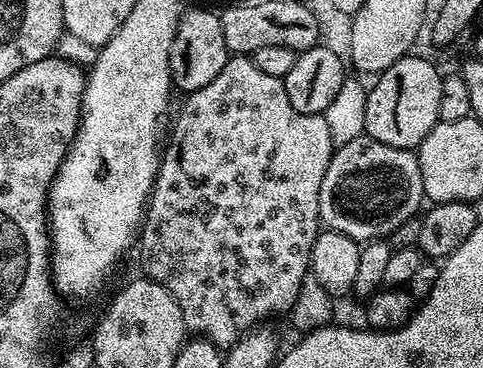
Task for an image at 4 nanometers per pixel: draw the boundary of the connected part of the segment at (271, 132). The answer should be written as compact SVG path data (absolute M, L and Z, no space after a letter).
M245 54L230 55L229 61L225 63L223 70L219 70L214 80L207 82L207 86L188 93L184 99L185 105L177 116L173 137L170 140L168 137L164 145L161 168L157 172L156 182L153 183L153 193L149 196L145 219L139 233L141 264L145 267L144 275L159 282L159 286L167 289L171 298L179 302L186 329L225 350L244 332L249 332L262 322L268 321L265 320L268 316L277 316L280 312L288 313L299 298L299 286L307 278L309 255L321 224L319 186L323 186L323 174L327 174L327 166L333 157L335 145L331 130L327 130L324 115L299 114L295 106L291 106L291 98L287 98L284 79L259 70L253 59Z

